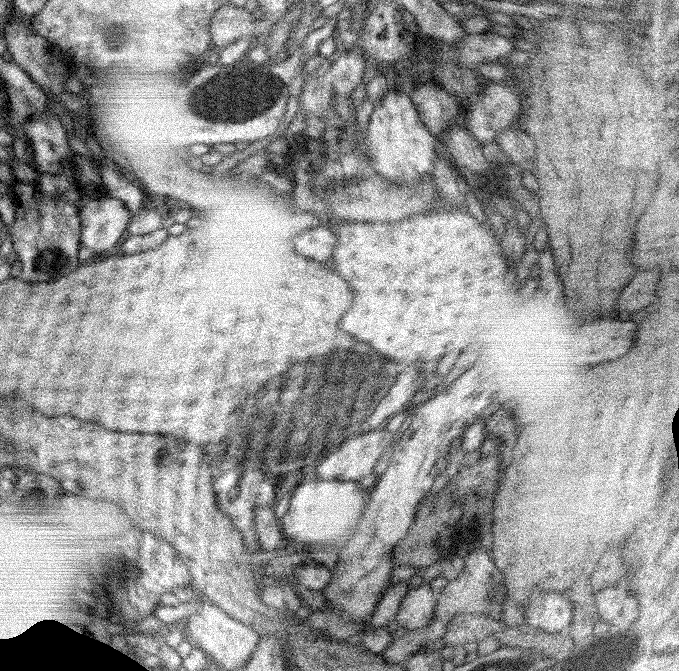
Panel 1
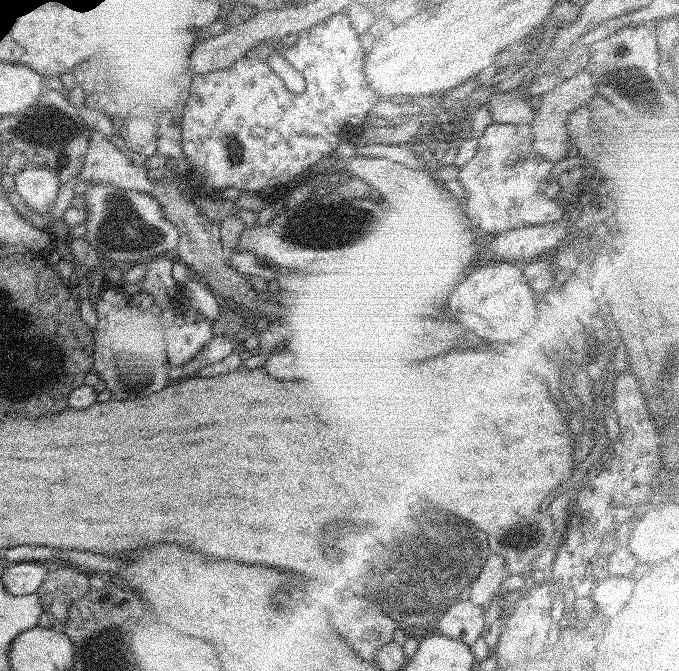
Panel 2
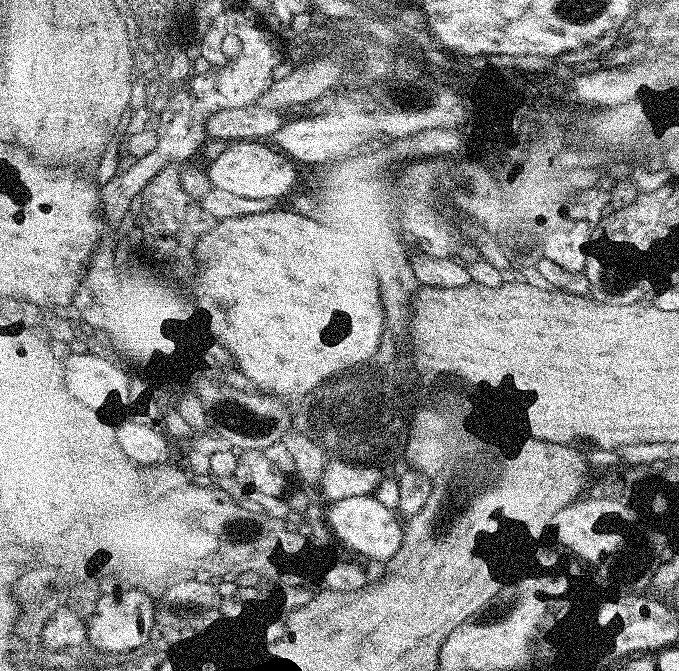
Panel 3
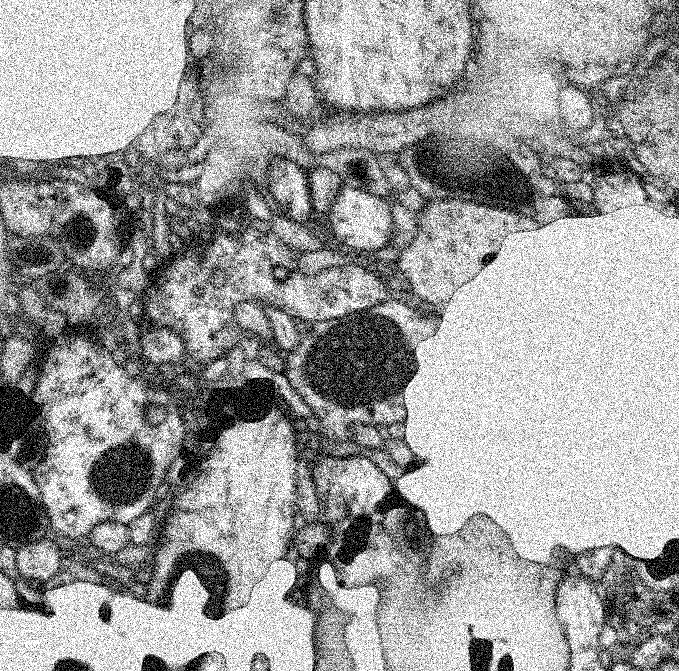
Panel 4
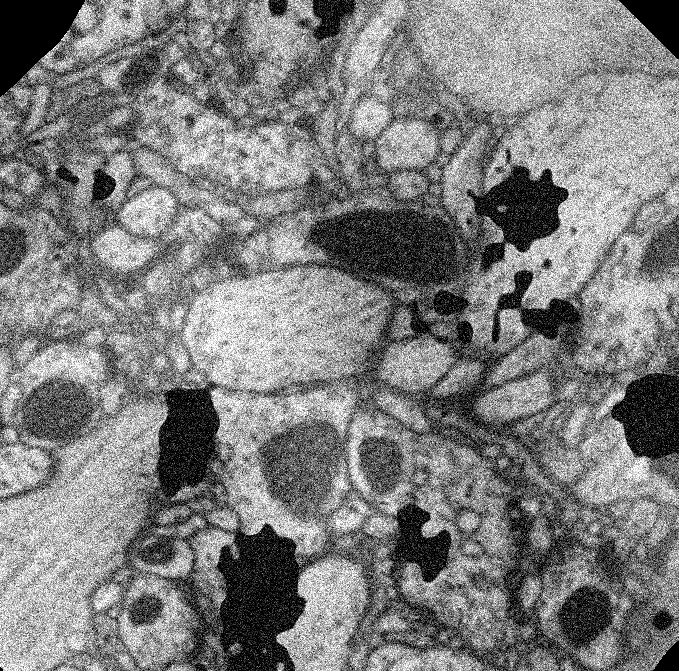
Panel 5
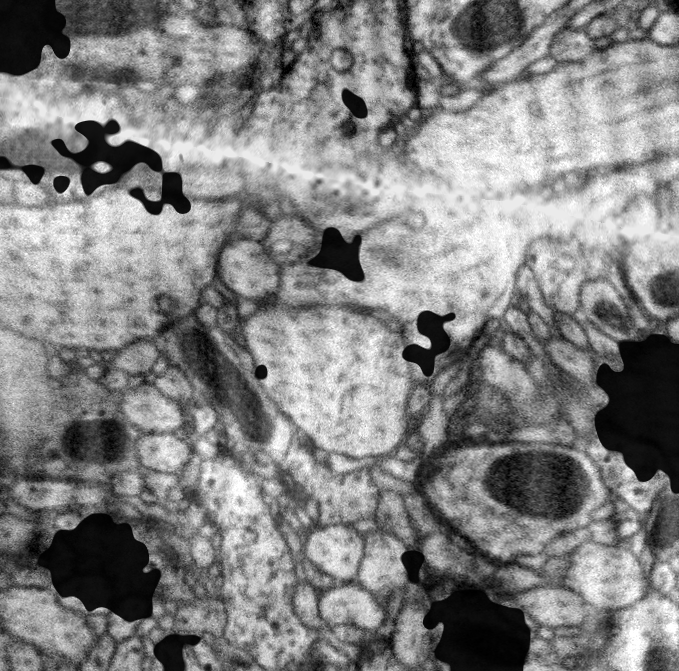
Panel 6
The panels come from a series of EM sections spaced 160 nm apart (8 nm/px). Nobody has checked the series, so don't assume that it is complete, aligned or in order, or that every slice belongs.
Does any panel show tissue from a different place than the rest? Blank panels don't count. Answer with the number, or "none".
none

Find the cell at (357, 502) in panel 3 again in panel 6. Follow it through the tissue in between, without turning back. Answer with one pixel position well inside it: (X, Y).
(340, 551)

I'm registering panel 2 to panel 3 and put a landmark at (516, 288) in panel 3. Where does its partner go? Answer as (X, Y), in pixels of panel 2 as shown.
(239, 382)

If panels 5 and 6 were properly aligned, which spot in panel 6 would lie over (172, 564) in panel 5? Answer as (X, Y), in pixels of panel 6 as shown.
(598, 293)

